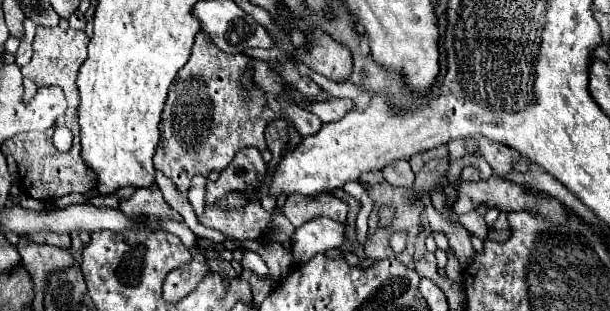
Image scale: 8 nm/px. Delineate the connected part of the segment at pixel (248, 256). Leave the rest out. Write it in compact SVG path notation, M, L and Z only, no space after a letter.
M245 251L245 257L243 257L241 265L243 265L245 269L251 269L251 271L259 273L259 275L261 275L261 267L265 269L265 265L261 265L261 261L259 261L259 255L253 253L253 251Z

